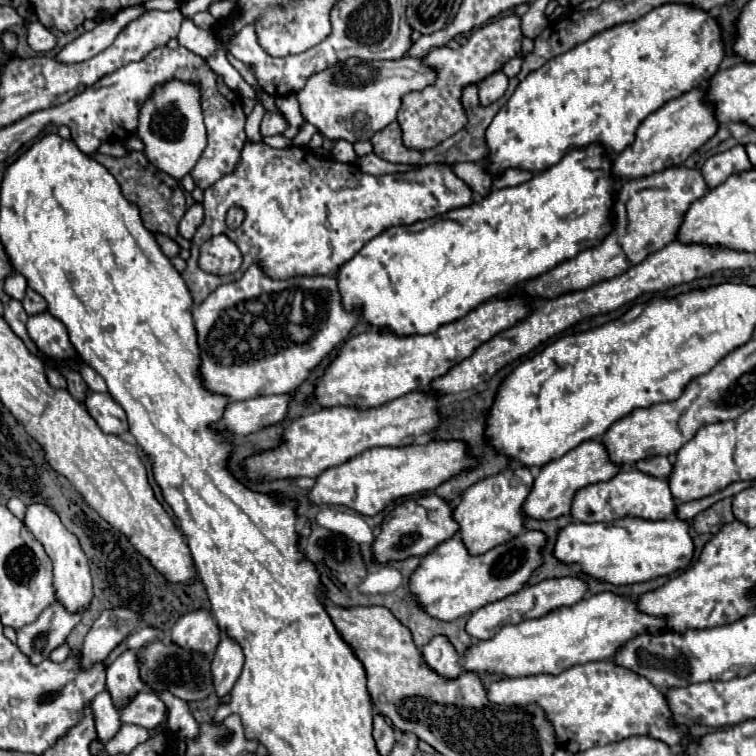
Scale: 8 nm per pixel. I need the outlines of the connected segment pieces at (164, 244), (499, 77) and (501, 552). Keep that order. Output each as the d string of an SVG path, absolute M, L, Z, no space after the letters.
M155 234L157 236L157 242L159 242L159 246L161 246L161 250L169 256L169 258L175 258L175 256L179 256L179 244L175 242L175 240L171 240L169 236L163 236L163 234Z
M499 70L499 72L487 76L487 80L481 80L477 84L477 88L479 88L481 104L489 106L489 104L493 104L495 100L499 100L505 94L505 90L507 90L507 76Z
M523 530L513 540L491 548L483 556L471 556L471 552L463 548L463 540L453 536L439 544L433 554L423 556L419 568L411 576L409 590L419 598L419 604L429 616L447 622L455 620L483 608L483 604L519 592L529 582L531 574L543 564L545 542L547 536L541 530Z

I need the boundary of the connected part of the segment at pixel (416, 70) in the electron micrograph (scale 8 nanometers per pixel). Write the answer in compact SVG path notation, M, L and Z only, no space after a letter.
M349 58L335 64L319 74L313 74L305 88L297 92L303 118L317 126L321 134L331 140L347 140L351 144L361 140L371 140L371 136L383 130L397 118L401 100L407 92L423 90L435 84L437 72L427 68L419 58L401 60L371 60L363 62L359 58Z

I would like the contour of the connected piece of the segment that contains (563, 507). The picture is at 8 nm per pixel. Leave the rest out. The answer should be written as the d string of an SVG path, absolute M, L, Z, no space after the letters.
M587 440L587 442L579 444L577 448L573 448L571 452L567 452L563 458L551 460L549 464L545 464L541 468L539 476L533 482L531 494L527 496L527 500L523 504L523 512L537 520L551 520L551 518L565 516L571 512L571 504L575 500L577 490L603 482L603 480L611 480L619 472L621 472L621 466L617 466L615 462L609 460L609 452L607 452L605 444L601 440Z

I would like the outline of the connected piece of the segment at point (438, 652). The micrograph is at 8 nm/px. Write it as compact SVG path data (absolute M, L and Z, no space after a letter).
M435 636L429 644L421 648L425 662L441 676L445 678L457 678L461 674L461 664L459 664L459 654L455 646L447 640L447 636Z

